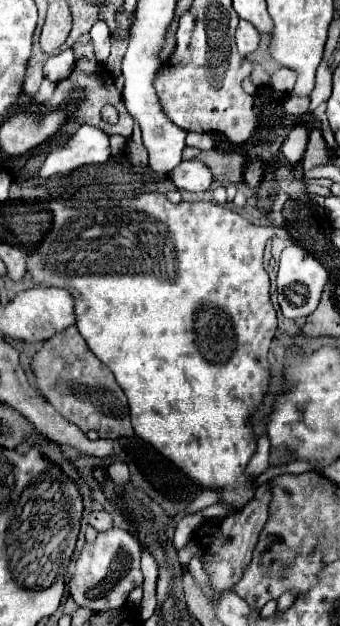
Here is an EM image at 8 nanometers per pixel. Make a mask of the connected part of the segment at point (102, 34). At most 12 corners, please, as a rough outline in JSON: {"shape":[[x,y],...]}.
{"shape":[[99,20],[91,28],[95,56],[105,64],[109,56],[109,26]]}

